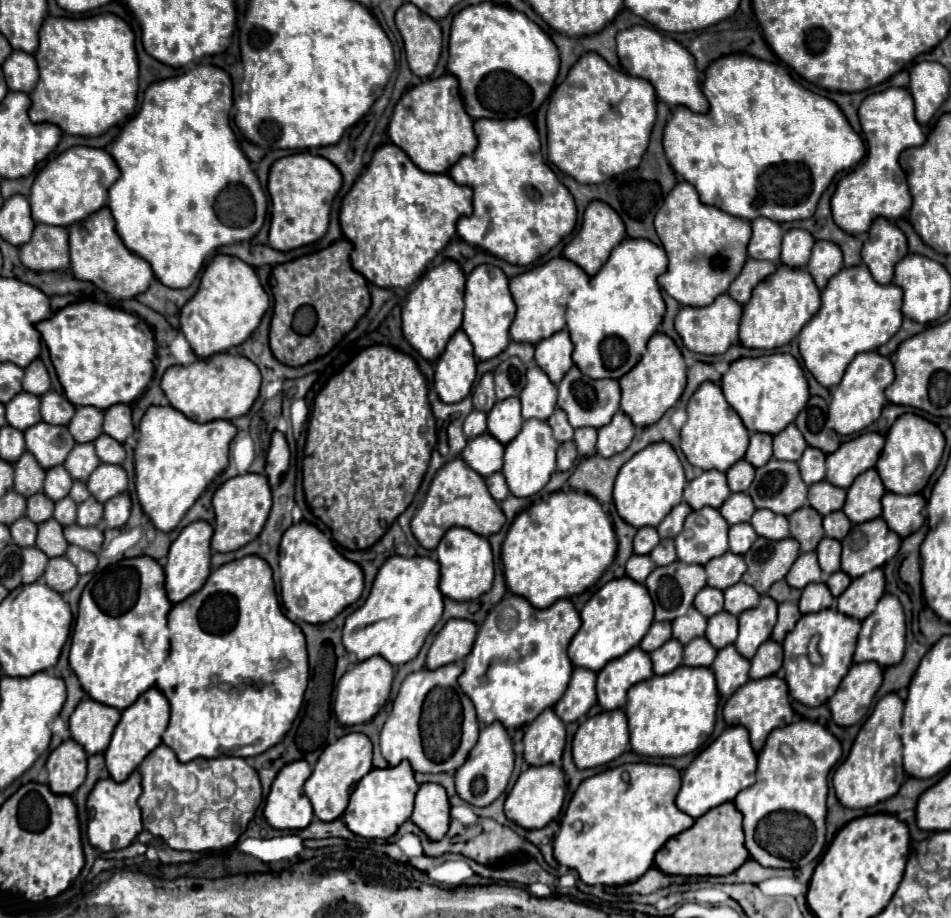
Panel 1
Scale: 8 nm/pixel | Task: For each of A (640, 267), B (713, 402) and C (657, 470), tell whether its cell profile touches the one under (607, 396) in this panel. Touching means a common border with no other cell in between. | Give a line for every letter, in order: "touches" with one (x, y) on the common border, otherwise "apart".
A: touches (592, 377)
B: apart
C: apart

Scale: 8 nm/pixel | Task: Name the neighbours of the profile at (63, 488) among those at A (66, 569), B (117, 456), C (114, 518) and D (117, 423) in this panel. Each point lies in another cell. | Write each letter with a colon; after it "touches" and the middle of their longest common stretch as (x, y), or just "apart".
A: apart
B: apart
C: apart
D: apart

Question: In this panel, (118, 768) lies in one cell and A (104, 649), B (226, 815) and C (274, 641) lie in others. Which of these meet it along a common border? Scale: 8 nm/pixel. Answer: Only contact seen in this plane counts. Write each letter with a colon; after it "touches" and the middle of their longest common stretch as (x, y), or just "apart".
A: touches (137, 698)
B: touches (147, 755)
C: touches (169, 709)

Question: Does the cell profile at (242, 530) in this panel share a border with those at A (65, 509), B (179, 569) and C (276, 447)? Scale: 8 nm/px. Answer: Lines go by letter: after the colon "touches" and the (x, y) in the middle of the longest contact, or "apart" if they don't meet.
A: apart
B: touches (211, 538)
C: touches (267, 480)

